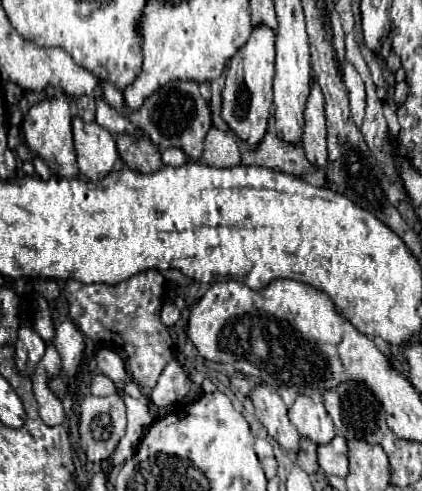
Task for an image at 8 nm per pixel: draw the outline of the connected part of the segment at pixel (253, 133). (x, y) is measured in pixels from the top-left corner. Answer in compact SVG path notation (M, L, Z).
M267 25L253 27L247 43L231 57L227 69L227 81L223 91L223 119L225 123L251 147L257 145L265 131L267 121L271 117L271 85L275 73L275 31Z

